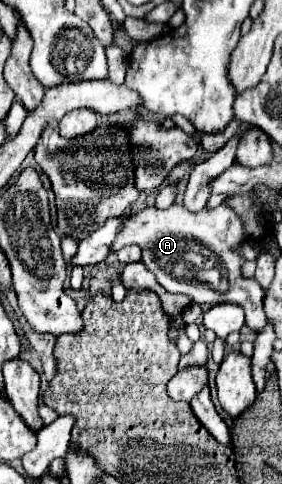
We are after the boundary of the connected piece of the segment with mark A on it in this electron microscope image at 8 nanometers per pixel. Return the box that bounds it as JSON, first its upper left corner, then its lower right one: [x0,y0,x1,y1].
[110,203,266,333]

